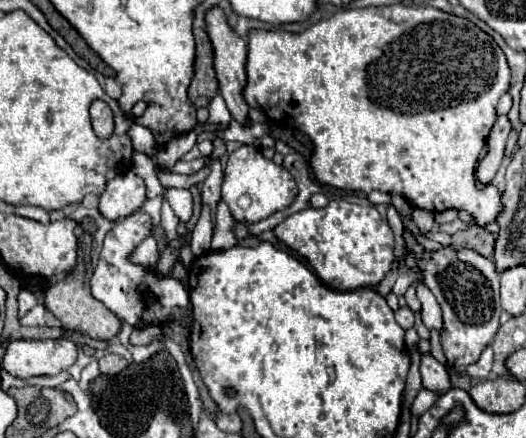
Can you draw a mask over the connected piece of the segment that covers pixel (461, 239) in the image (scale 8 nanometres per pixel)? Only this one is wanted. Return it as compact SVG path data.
M467 227L463 231L457 231L453 233L451 237L451 247L455 249L475 249L477 253L485 255L485 257L491 257L493 255L493 245L495 245L495 235L491 235L489 231L485 231L483 227Z

